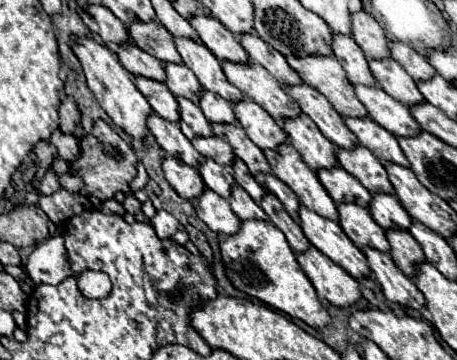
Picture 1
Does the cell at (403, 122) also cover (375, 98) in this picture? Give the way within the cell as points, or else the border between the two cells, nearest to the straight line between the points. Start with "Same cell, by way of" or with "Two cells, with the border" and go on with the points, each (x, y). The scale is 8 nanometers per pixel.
Same cell, by way of (393, 108)

